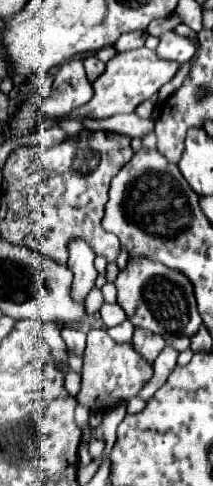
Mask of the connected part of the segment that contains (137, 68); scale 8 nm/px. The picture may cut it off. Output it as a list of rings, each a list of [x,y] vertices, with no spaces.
[[[147,47],[117,53],[107,63],[105,73],[93,83],[93,89],[95,89],[93,99],[83,107],[79,107],[77,111],[73,111],[71,115],[67,115],[67,119],[79,119],[83,115],[103,119],[117,113],[133,113],[139,103],[151,99],[161,85],[169,83],[177,71],[179,71],[179,63],[171,63],[169,59],[159,59],[159,55],[155,55],[155,51]]]

